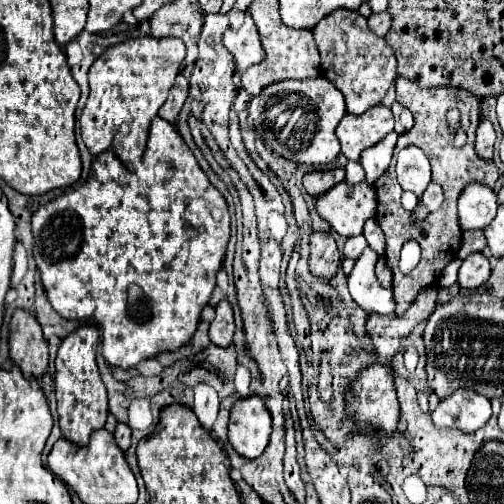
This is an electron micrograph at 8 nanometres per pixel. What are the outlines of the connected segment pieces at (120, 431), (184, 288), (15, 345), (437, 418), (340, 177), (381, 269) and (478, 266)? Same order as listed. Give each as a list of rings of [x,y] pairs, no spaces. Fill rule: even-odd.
[[[118,423],[116,431],[114,431],[114,437],[116,437],[116,443],[122,451],[128,451],[130,447],[130,427],[124,425],[124,423]]]
[[[156,117],[152,121],[150,127],[150,137],[148,137],[148,145],[144,151],[144,165],[138,171],[128,171],[124,165],[120,165],[118,157],[110,151],[100,153],[90,169],[90,177],[86,179],[84,185],[80,185],[78,189],[64,193],[62,197],[52,199],[50,203],[42,205],[34,215],[32,215],[32,233],[34,233],[34,261],[38,265],[38,269],[42,271],[42,283],[48,295],[48,301],[52,303],[52,307],[68,319],[94,319],[100,329],[102,329],[102,355],[104,359],[112,365],[112,367],[120,367],[120,369],[132,369],[136,367],[140,361],[156,357],[164,351],[176,351],[178,347],[186,345],[192,337],[194,331],[200,323],[200,313],[202,309],[208,305],[210,295],[216,287],[216,275],[220,271],[220,265],[224,261],[226,255],[226,247],[230,241],[230,213],[228,213],[228,205],[226,199],[222,197],[222,193],[210,183],[208,175],[200,169],[196,157],[192,155],[190,147],[184,143],[184,139],[180,137],[180,133],[176,131],[176,127],[160,117]],[[130,289],[136,289],[132,293],[138,293],[136,297],[128,297]]]
[[[22,309],[10,321],[10,359],[24,377],[40,379],[48,373],[48,343],[36,317]]]
[[[456,389],[450,397],[442,399],[432,411],[436,427],[460,429],[464,433],[478,431],[492,415],[490,399],[480,397],[474,389]]]
[[[336,167],[330,171],[312,171],[304,175],[304,189],[306,193],[318,197],[322,193],[326,193],[328,189],[332,189],[334,185],[338,185],[340,181],[344,181],[344,169]]]
[[[380,259],[380,261],[378,261],[378,265],[376,265],[376,273],[378,273],[380,285],[382,285],[382,287],[388,287],[388,289],[392,289],[392,277],[394,277],[394,273],[392,273],[392,269],[388,267],[388,263],[386,263],[384,259]]]
[[[482,253],[468,255],[458,271],[458,285],[464,289],[476,289],[490,277],[490,263]]]

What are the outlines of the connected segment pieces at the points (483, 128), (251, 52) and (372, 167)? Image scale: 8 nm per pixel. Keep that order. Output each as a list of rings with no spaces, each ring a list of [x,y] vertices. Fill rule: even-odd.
[[[488,119],[480,121],[480,125],[476,129],[476,153],[484,159],[492,159],[494,139],[496,139],[496,133],[494,133],[492,123]]]
[[[246,11],[242,27],[238,27],[238,29],[230,27],[224,33],[224,45],[234,55],[238,71],[248,69],[250,65],[258,63],[264,57],[264,49],[260,45],[258,29],[256,29],[256,25],[254,25],[254,21],[252,21],[248,11]]]
[[[392,131],[392,133],[388,133],[388,137],[384,137],[384,141],[378,142],[362,152],[361,165],[365,171],[366,179],[370,183],[374,183],[390,167],[396,139],[398,139],[398,133]]]

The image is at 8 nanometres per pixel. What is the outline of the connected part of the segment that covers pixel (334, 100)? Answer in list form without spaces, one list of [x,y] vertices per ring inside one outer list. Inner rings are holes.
[[[288,79],[268,85],[260,97],[252,97],[248,105],[250,119],[258,137],[274,153],[294,163],[330,163],[340,153],[340,143],[334,133],[346,113],[344,95],[326,79]]]

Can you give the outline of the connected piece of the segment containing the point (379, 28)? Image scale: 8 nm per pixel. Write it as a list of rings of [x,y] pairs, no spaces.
[[[382,11],[382,13],[372,13],[368,17],[368,25],[370,29],[378,35],[378,37],[384,37],[390,29],[390,23],[392,23],[392,15],[388,11]]]

